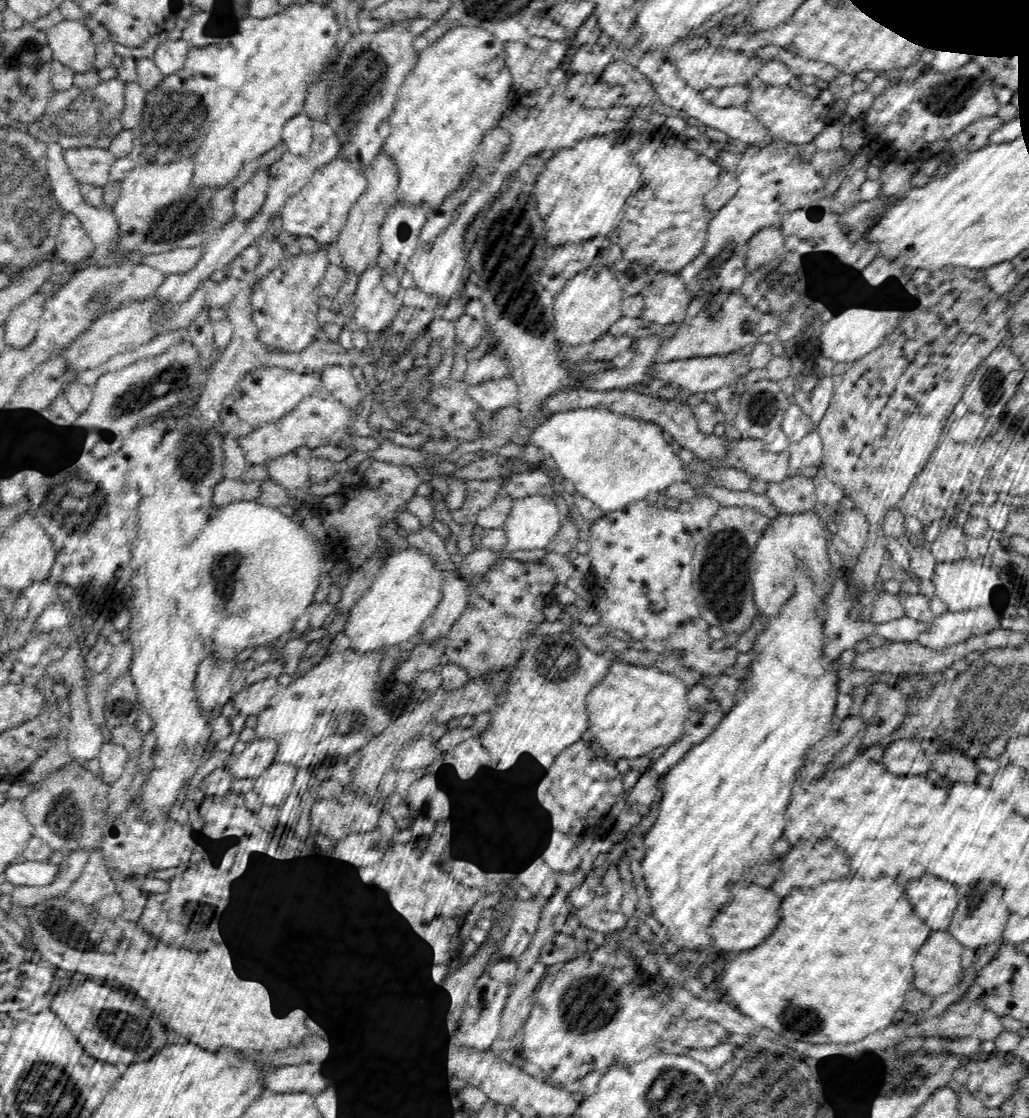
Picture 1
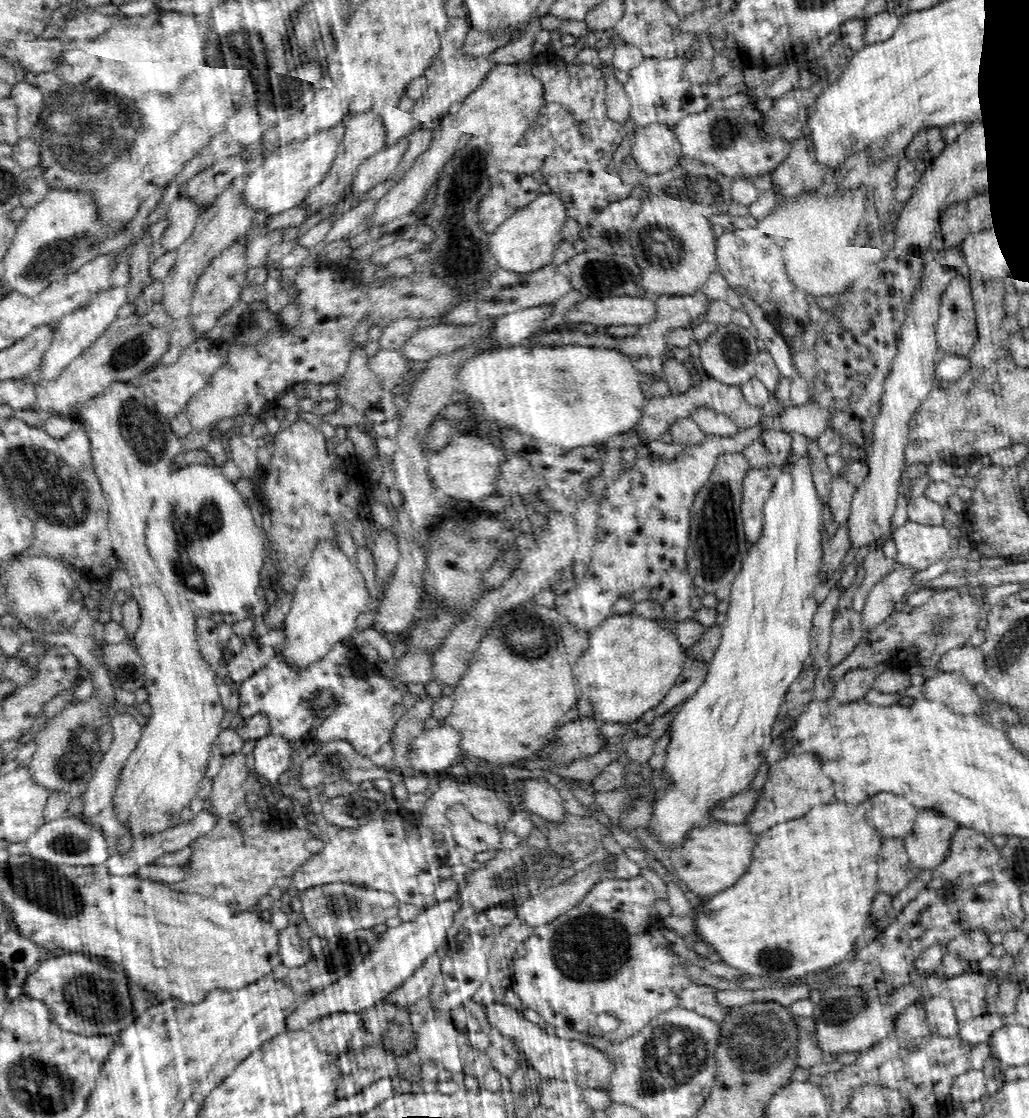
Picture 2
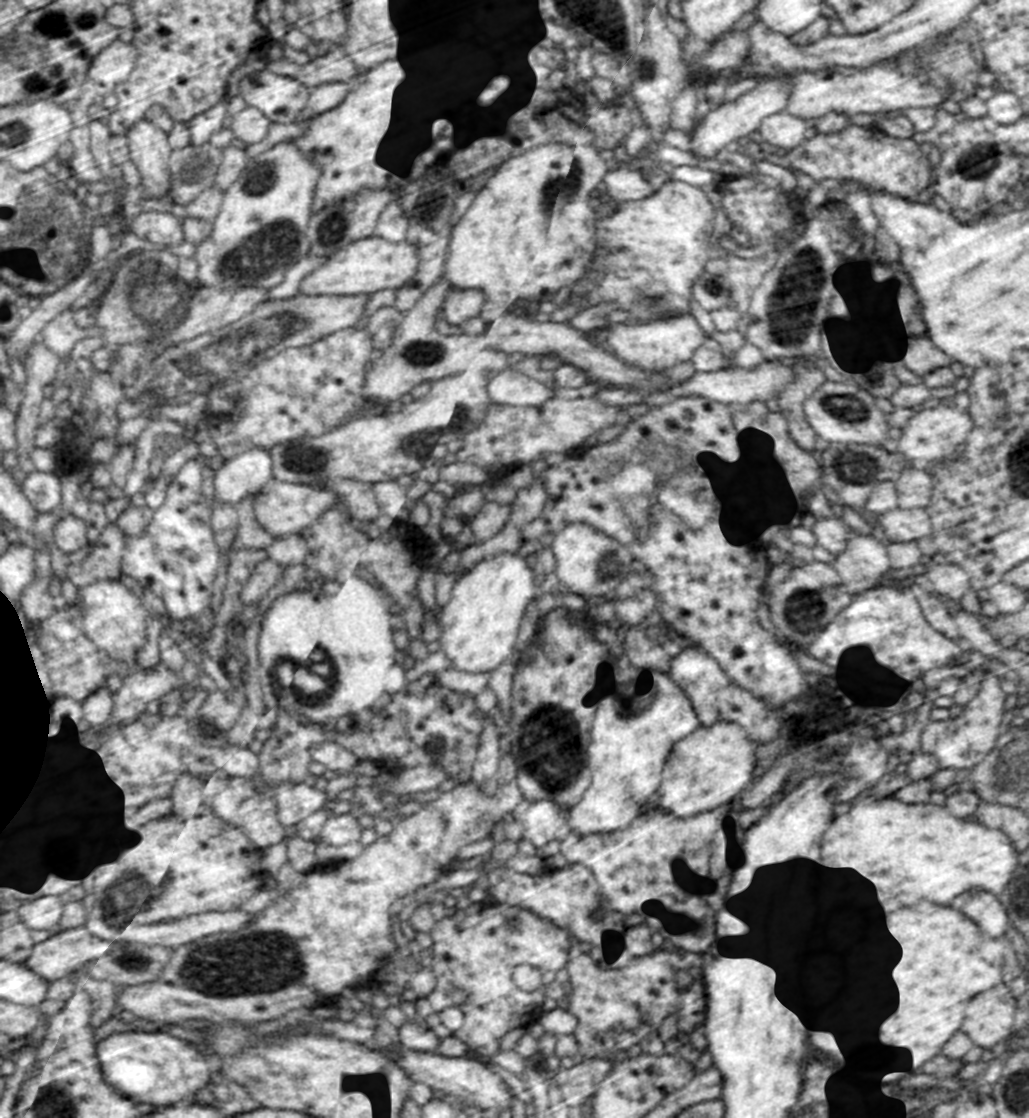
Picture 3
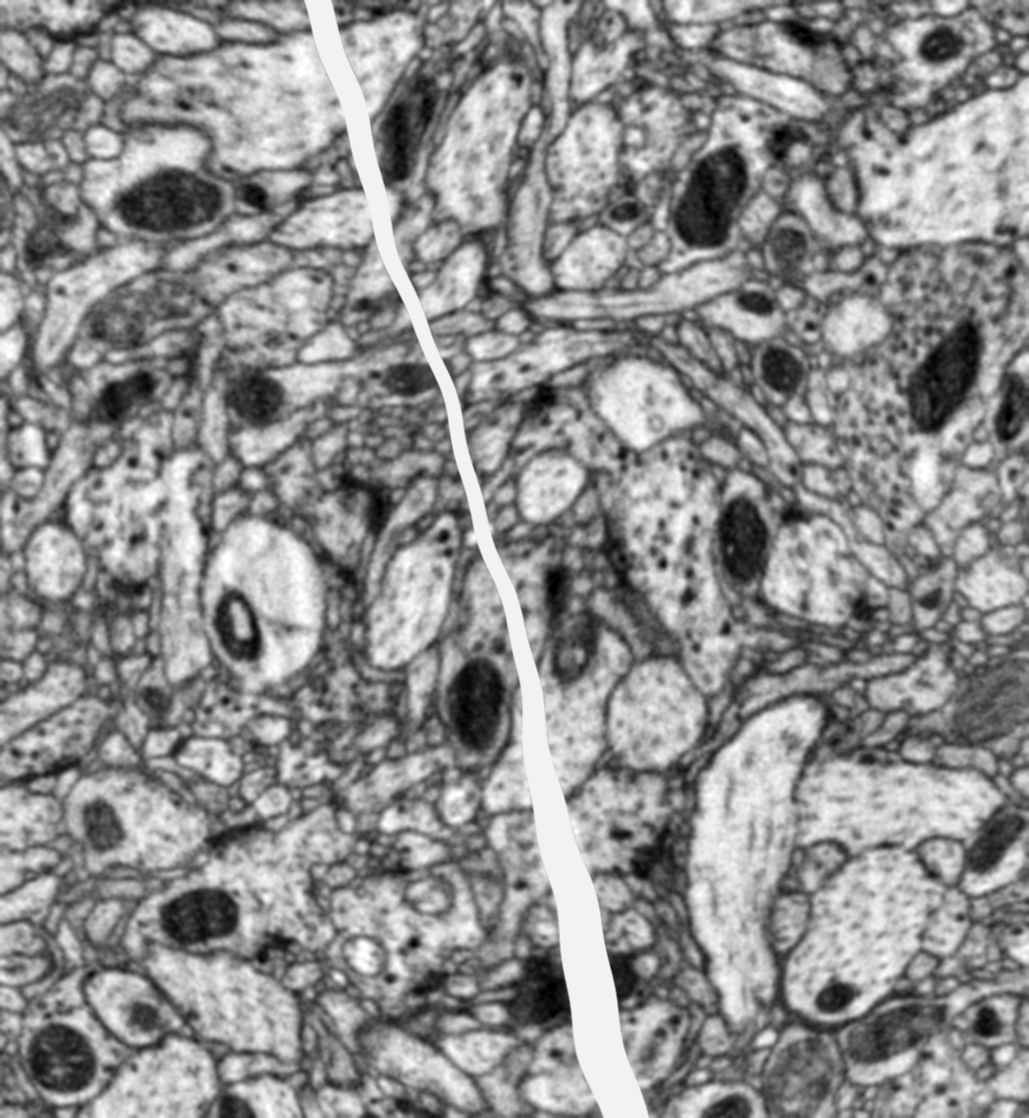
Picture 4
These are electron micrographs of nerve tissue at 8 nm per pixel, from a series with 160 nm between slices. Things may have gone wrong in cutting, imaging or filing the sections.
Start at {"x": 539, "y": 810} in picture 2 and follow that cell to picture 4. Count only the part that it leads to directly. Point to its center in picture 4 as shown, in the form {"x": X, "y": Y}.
{"x": 613, "y": 894}

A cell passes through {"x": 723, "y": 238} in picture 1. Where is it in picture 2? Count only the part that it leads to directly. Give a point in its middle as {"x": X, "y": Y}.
{"x": 657, "y": 92}

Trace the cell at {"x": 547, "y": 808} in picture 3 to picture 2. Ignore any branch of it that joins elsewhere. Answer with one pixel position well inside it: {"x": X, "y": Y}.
{"x": 437, "y": 749}

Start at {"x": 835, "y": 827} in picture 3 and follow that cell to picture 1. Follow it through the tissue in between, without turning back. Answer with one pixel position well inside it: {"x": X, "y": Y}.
{"x": 900, "y": 827}

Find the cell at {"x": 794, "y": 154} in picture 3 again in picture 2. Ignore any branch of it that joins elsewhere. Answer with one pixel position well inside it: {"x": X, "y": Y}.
{"x": 642, "y": 23}

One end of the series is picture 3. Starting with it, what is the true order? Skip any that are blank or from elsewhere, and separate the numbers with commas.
3, 4, 1, 2

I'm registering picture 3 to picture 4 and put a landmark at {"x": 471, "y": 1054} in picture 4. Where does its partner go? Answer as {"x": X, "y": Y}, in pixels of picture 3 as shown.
{"x": 555, "y": 1083}

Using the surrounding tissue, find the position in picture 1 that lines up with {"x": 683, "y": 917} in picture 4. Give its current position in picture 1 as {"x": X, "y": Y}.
{"x": 635, "y": 893}

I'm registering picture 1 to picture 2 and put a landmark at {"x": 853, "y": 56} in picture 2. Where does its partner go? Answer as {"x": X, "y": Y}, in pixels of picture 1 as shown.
{"x": 984, "y": 158}

